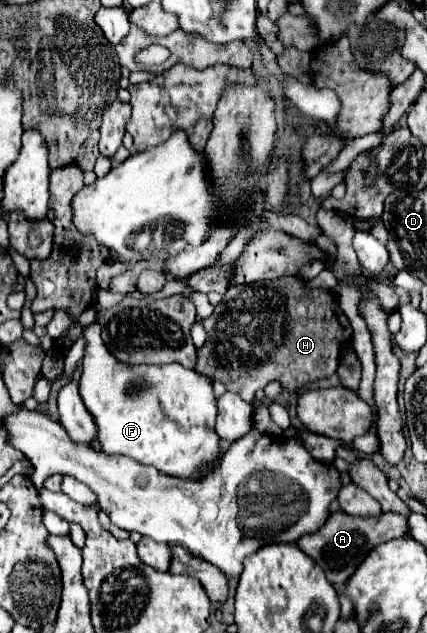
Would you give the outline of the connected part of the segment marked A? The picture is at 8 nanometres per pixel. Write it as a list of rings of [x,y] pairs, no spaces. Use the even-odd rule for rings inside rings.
[[[336,511],[328,515],[324,525],[316,533],[308,533],[300,537],[296,545],[324,569],[330,583],[344,585],[376,545],[404,535],[410,535],[410,523],[408,519],[404,519],[404,515],[386,511],[376,517],[360,517],[360,515],[348,515],[344,511]]]

